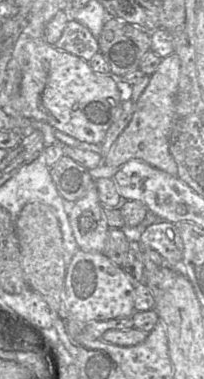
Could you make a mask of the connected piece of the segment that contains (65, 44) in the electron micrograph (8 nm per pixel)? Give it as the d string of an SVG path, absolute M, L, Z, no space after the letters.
M70 20L55 47L89 61L99 52L99 42L91 31L75 20Z

